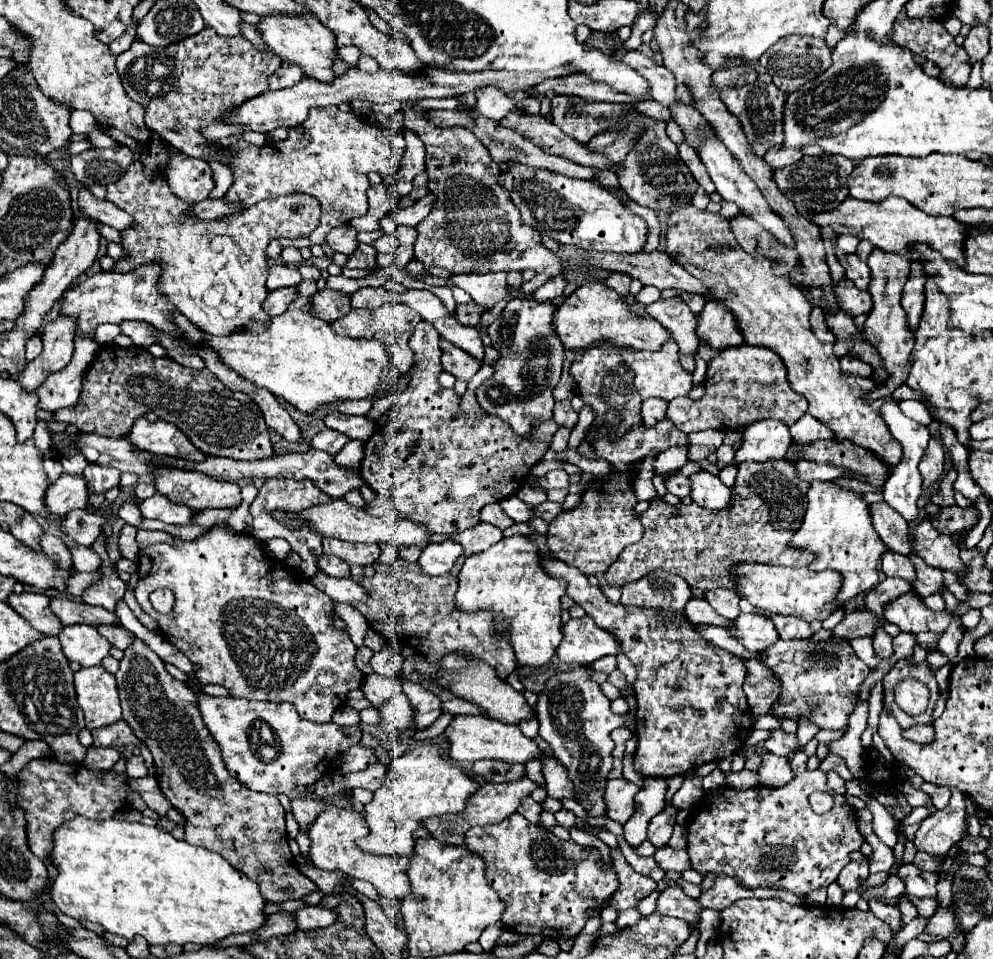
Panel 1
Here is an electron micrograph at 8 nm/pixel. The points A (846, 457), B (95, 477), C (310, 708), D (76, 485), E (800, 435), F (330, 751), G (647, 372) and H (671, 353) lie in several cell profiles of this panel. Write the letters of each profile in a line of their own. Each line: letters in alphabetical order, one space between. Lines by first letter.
A
B
C
D
E
F
G H

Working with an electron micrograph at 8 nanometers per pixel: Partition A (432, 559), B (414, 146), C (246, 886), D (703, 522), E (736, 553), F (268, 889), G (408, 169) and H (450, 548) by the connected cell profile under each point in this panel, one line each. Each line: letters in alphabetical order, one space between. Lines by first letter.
A H
B G
C
D E
F

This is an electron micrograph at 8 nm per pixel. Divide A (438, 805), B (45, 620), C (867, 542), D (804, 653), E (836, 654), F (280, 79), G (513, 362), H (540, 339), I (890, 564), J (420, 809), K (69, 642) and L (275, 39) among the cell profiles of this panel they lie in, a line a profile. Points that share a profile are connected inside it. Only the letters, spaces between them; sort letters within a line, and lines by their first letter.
A J
B
C
D E
F
G H
I
K
L

